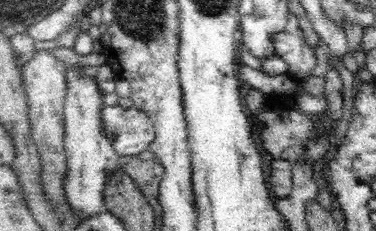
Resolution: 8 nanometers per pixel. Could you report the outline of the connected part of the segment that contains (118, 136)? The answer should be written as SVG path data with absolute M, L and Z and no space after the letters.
M106 106L103 111L101 111L102 128L105 131L105 136L111 142L115 154L118 156L129 156L139 155L145 152L151 146L155 138L154 125L151 119L139 109L134 106L129 107L129 109L123 109L120 106Z

